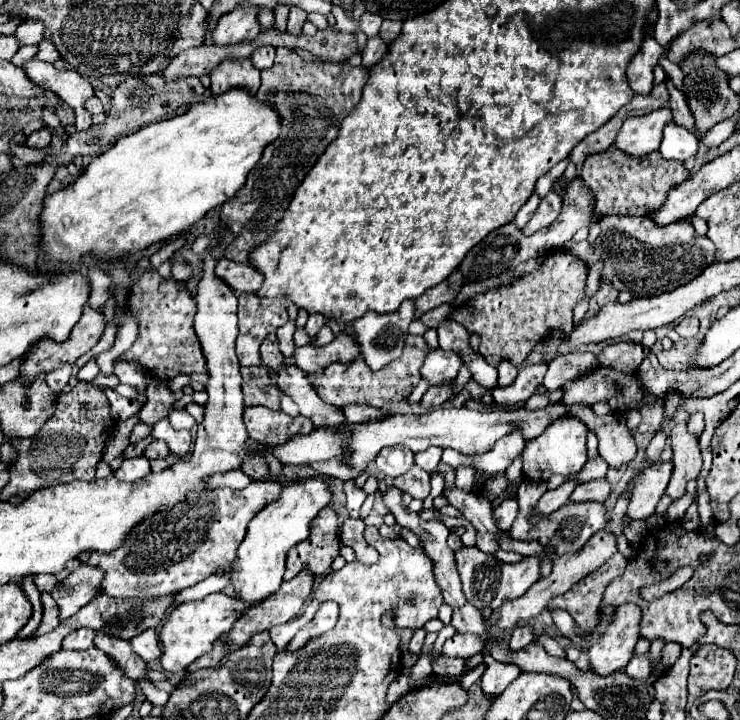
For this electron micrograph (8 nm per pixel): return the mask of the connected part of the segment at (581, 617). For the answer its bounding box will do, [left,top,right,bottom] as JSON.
[547,553,627,633]

